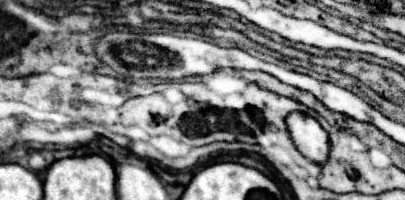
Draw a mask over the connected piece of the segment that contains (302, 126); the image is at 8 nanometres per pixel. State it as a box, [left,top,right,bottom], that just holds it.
[286,111,330,163]

